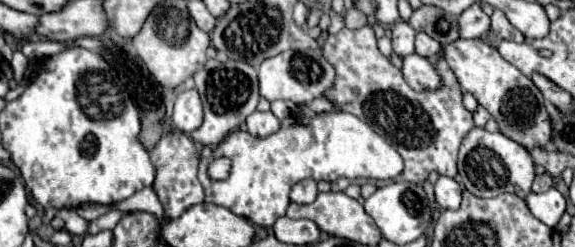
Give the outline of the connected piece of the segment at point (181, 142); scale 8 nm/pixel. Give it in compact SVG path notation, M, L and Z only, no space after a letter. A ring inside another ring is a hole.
M169 131L161 137L161 141L155 145L157 149L157 177L155 183L157 189L157 197L165 207L165 217L179 217L185 209L189 209L191 205L197 205L203 201L203 187L197 179L197 163L199 163L199 153L191 141L189 135L181 133L181 131Z

